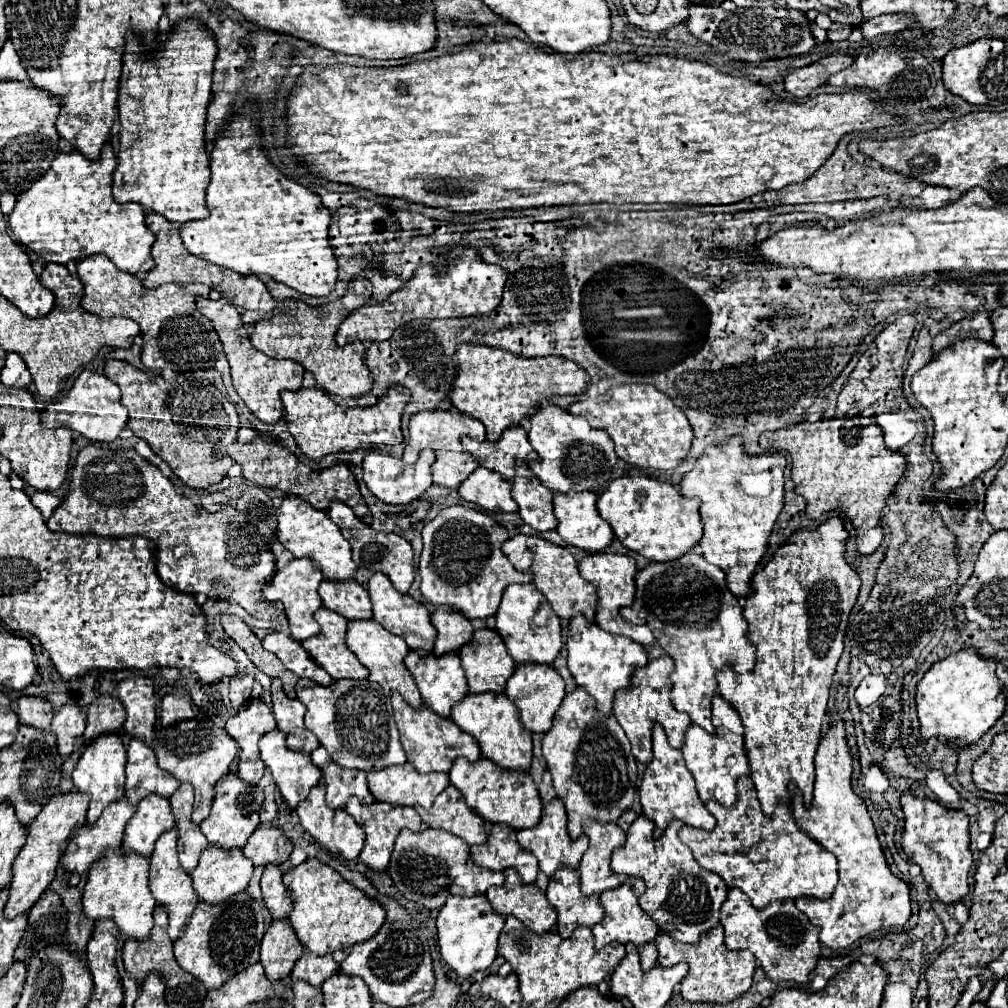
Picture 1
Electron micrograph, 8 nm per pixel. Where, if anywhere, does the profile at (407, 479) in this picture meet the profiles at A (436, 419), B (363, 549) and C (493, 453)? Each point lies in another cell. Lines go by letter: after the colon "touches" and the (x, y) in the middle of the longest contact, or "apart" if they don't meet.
A: touches (428, 448)
B: apart
C: apart

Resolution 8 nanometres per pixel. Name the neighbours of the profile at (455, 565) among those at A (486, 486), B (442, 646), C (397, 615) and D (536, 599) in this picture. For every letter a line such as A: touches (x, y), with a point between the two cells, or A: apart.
A: touches (481, 509)
B: touches (453, 610)
C: touches (426, 604)
D: touches (506, 588)

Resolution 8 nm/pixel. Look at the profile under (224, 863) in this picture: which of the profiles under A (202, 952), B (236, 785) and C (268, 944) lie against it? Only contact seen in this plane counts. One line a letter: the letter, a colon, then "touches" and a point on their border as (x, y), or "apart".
A: touches (221, 902)
B: touches (223, 849)
C: apart

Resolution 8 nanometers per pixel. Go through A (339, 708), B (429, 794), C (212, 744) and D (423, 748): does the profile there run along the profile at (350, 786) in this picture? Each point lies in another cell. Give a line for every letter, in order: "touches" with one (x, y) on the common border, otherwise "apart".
A: touches (338, 764)
B: touches (369, 789)
C: apart
D: apart

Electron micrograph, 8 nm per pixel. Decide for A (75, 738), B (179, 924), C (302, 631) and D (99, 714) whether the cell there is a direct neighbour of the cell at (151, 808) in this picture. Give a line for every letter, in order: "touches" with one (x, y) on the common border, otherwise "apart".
A: apart
B: touches (158, 838)
C: apart
D: apart

